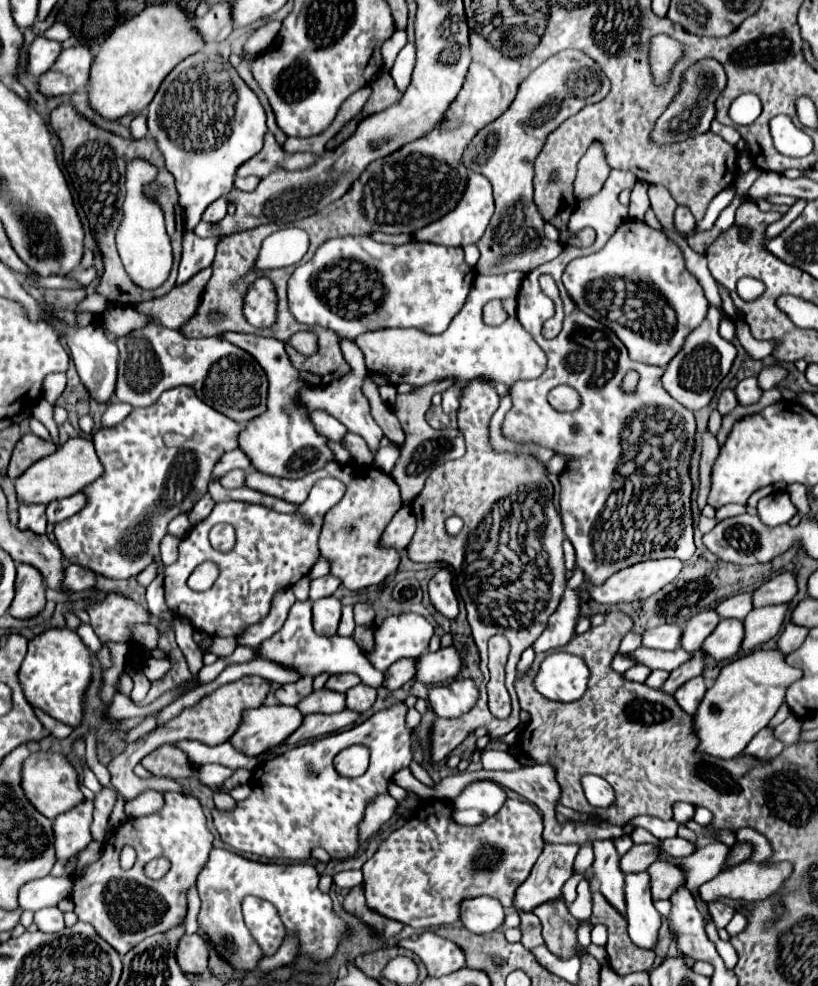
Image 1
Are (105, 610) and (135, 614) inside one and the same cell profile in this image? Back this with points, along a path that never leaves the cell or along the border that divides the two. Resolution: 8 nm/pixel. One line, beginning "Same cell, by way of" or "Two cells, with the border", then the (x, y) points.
Same cell, by way of (117, 603)

